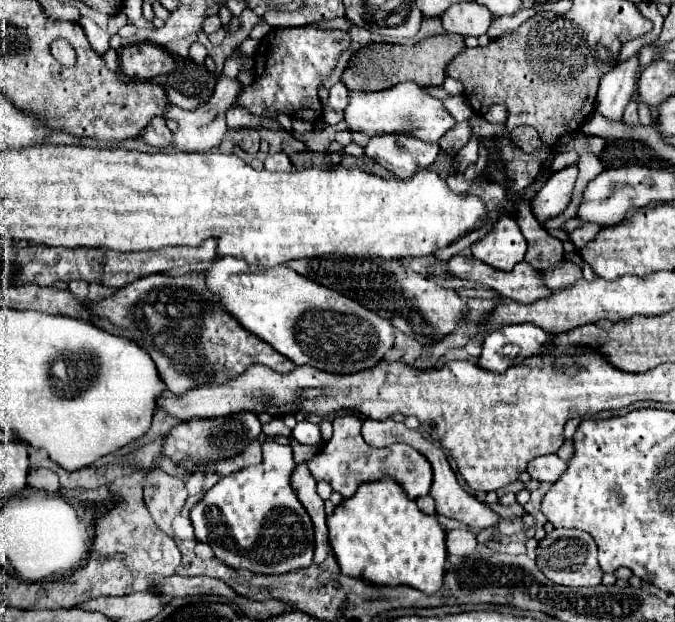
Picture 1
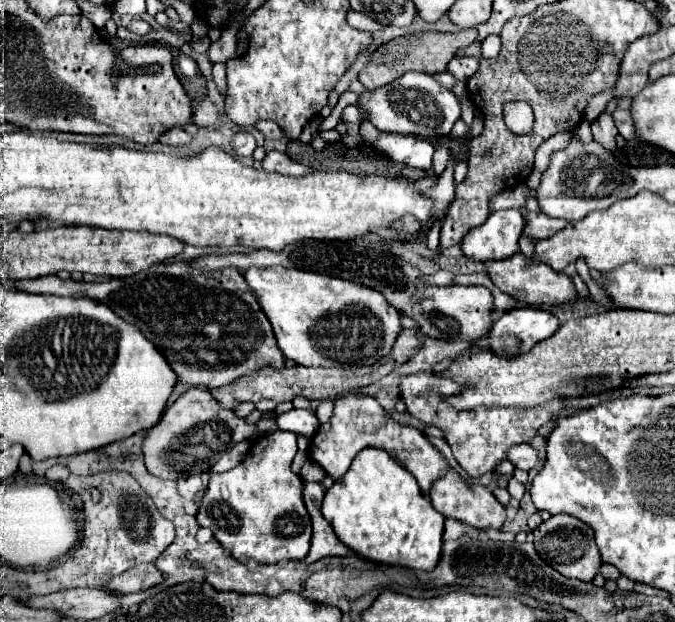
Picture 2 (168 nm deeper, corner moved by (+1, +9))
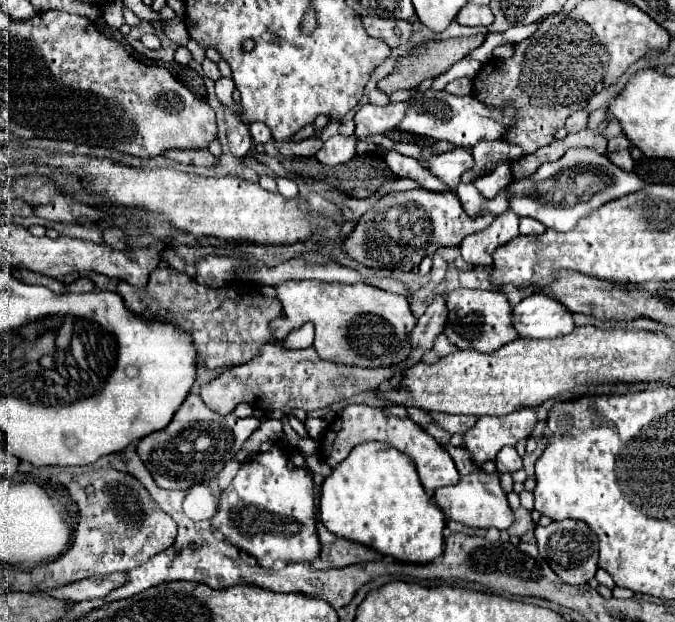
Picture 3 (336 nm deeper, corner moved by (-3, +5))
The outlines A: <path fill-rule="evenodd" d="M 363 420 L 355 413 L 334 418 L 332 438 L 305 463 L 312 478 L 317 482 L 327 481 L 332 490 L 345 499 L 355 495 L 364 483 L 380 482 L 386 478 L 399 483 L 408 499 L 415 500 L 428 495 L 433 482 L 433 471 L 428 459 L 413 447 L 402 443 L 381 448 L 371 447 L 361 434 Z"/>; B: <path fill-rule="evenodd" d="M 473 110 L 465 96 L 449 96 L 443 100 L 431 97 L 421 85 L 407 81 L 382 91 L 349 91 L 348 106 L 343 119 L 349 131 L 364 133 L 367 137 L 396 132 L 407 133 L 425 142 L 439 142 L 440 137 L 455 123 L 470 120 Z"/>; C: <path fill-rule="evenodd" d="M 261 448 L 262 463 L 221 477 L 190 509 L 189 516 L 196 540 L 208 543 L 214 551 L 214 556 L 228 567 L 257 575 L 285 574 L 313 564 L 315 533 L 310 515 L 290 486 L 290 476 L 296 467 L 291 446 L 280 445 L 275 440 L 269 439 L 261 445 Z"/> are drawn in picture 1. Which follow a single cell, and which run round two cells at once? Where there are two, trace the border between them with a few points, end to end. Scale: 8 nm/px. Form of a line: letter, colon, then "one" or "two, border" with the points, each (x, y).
A: one
B: two, border (441, 100), (441, 105), (458, 120)
C: one

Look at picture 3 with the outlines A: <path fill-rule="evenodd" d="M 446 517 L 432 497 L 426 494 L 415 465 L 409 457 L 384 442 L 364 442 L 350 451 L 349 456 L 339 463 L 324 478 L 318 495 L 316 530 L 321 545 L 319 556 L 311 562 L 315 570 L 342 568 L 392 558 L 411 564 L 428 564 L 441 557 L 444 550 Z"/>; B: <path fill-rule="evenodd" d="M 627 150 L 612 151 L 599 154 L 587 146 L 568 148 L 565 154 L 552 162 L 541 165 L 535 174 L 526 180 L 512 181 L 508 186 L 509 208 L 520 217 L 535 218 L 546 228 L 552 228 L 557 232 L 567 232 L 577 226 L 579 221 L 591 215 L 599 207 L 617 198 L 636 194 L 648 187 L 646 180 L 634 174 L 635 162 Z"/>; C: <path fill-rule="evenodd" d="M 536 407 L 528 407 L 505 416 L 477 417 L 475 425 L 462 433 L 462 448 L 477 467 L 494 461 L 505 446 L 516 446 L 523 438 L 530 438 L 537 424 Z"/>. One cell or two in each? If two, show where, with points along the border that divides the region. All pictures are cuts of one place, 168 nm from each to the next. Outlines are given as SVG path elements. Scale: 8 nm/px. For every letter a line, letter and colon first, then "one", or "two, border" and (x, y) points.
A: two, border (317, 511), (320, 521), (331, 532), (371, 547), (383, 557)
B: two, border (606, 154), (608, 159), (621, 169), (632, 170)
C: one

